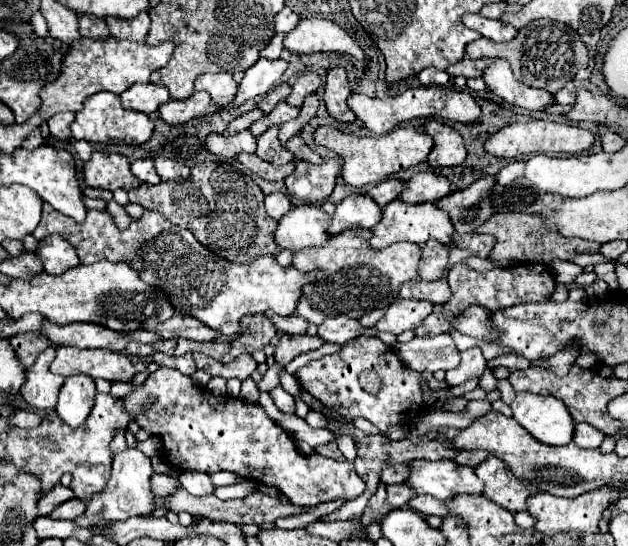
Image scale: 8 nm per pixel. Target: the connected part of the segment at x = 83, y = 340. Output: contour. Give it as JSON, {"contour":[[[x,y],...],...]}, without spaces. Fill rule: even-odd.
{"contour":[[[44,321],[40,331],[56,347],[76,345],[76,347],[86,347],[86,349],[110,349],[110,351],[122,351],[128,341],[156,343],[160,339],[152,331],[116,333],[112,329],[104,329],[102,325],[92,325],[92,323],[72,323],[72,325],[60,327],[60,325],[52,325],[50,321]]]}

